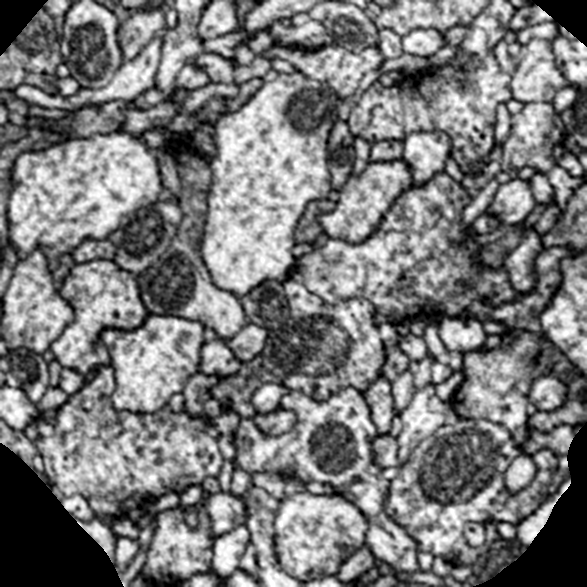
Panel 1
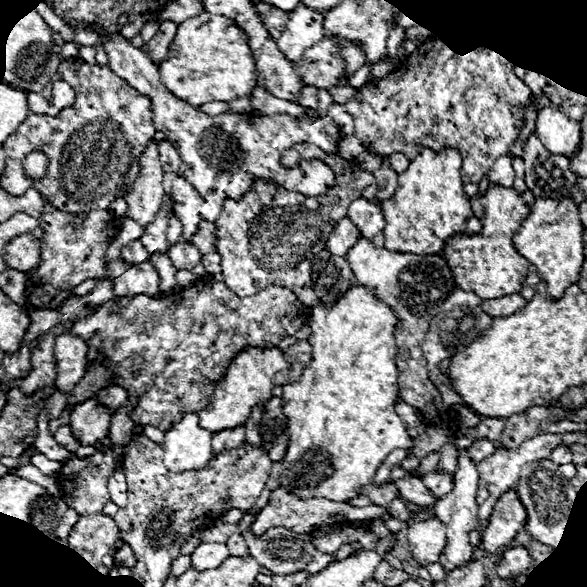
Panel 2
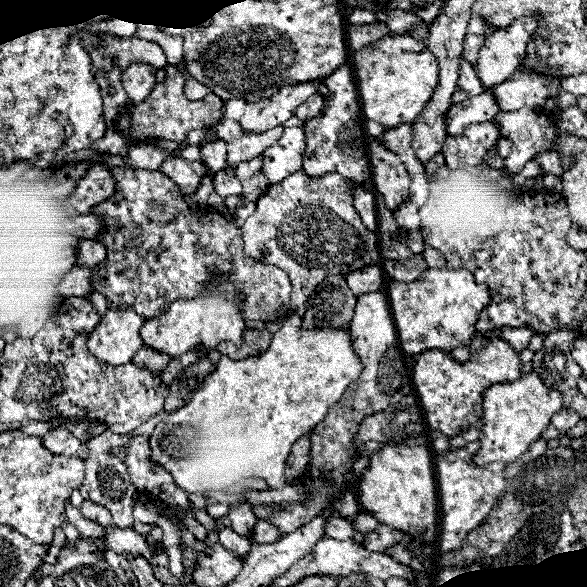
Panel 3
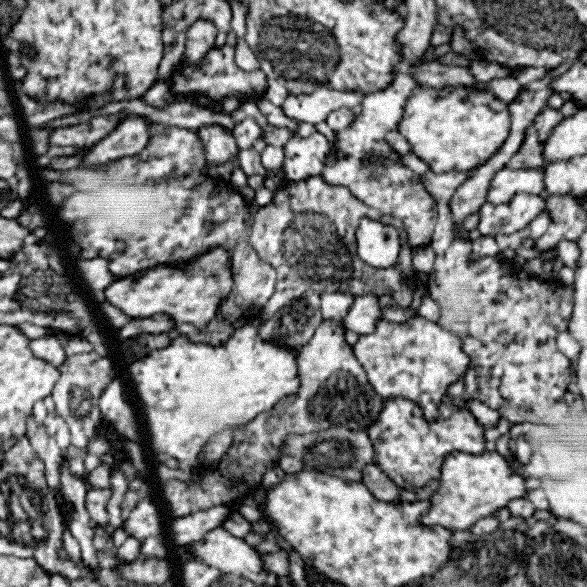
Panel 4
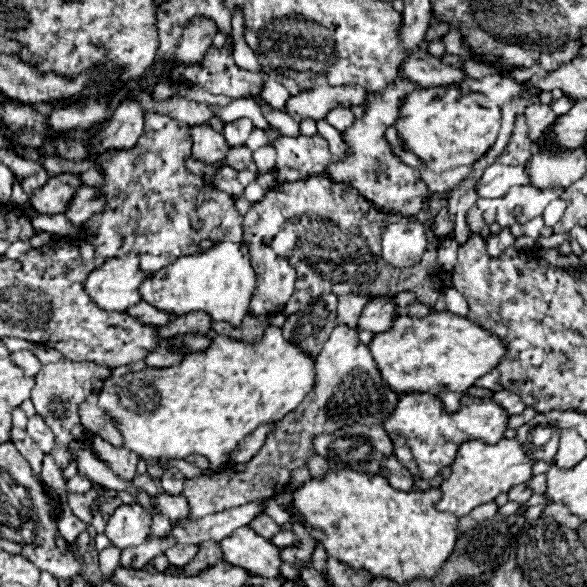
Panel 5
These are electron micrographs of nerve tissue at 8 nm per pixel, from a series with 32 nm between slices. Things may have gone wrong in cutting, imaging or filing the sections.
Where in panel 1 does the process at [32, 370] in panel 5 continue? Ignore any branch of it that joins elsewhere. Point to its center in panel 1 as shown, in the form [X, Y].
[420, 43]

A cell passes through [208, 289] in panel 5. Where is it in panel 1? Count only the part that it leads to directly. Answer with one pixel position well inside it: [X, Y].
[365, 198]

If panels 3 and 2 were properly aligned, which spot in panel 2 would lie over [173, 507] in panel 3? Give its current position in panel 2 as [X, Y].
[352, 521]

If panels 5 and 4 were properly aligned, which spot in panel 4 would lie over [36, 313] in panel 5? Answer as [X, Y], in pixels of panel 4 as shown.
[61, 299]

